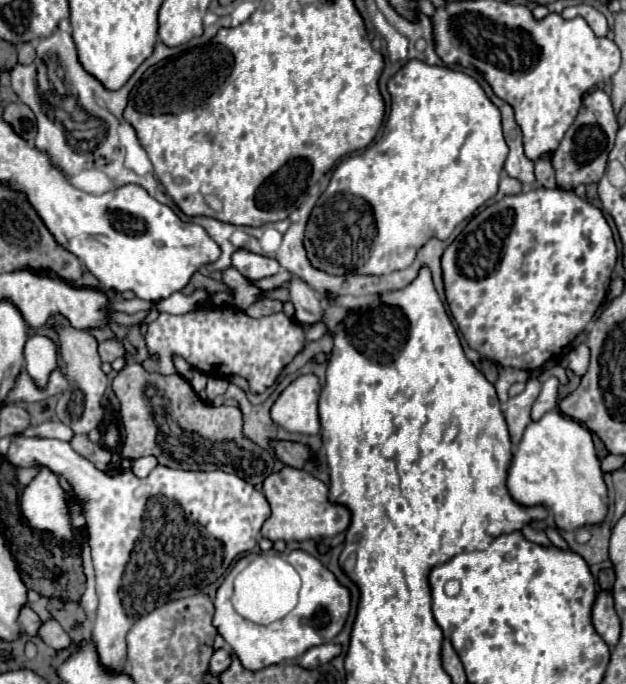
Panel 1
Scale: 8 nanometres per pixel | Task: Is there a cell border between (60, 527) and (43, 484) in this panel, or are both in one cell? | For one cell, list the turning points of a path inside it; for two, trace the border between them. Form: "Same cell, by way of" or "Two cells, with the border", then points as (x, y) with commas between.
Same cell, by way of (54, 505)

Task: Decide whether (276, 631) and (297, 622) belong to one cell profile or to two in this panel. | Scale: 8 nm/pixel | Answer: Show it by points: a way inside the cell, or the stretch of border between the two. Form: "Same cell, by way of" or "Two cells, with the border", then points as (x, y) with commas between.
Same cell, by way of (289, 634)

